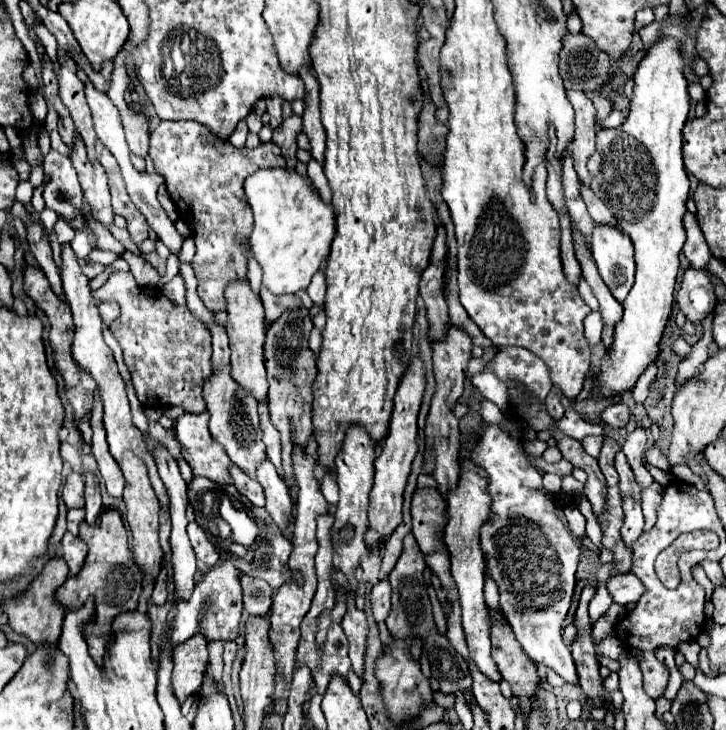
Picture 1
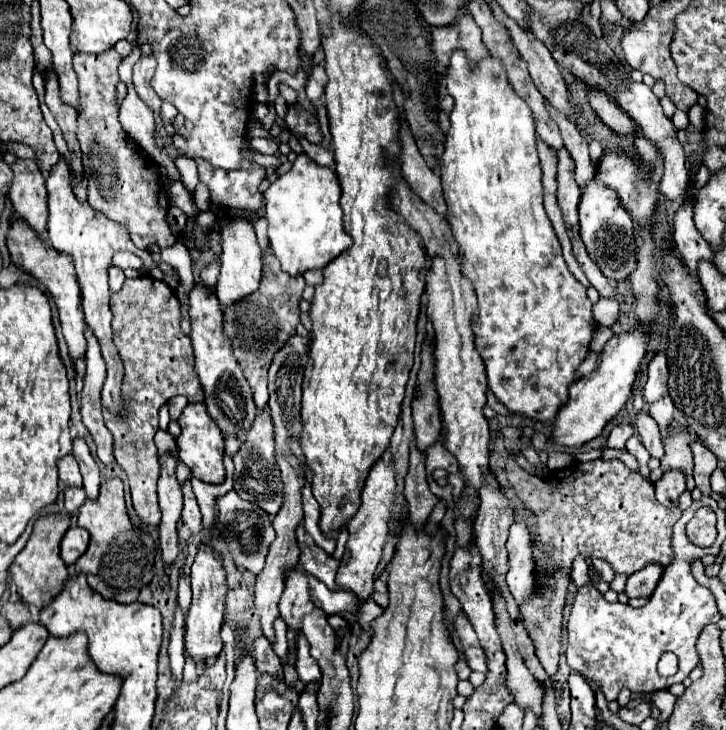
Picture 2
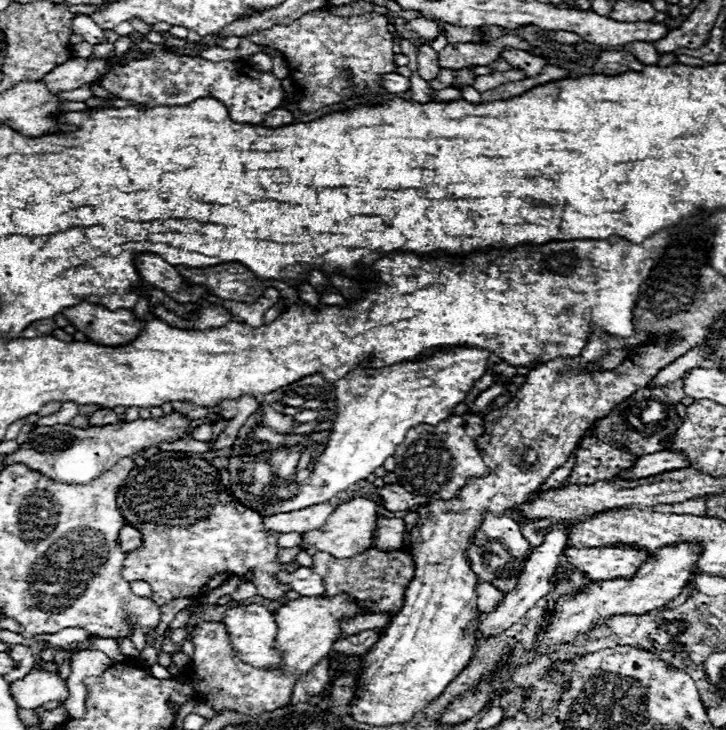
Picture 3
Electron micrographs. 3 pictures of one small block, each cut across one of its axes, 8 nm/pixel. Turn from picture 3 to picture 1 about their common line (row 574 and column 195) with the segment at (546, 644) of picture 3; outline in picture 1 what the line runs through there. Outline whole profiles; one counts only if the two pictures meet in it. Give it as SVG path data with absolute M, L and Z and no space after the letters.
M194 634L190 640L178 644L172 652L174 656L174 672L172 684L174 694L180 702L184 702L190 694L194 694L204 680L204 672L208 666L208 640L202 634Z

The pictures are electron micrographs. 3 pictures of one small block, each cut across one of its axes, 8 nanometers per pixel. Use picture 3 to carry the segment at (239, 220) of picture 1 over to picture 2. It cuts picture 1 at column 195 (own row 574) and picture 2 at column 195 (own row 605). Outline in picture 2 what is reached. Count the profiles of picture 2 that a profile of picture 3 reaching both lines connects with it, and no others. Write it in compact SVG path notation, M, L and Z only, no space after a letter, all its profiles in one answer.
M244 150L242 156L242 168L238 170L218 170L202 158L194 158L194 162L198 166L200 182L204 182L210 190L212 204L258 212L258 208L262 206L262 194L258 194L258 188L262 178L266 176L266 170L264 166L250 162L250 150Z

